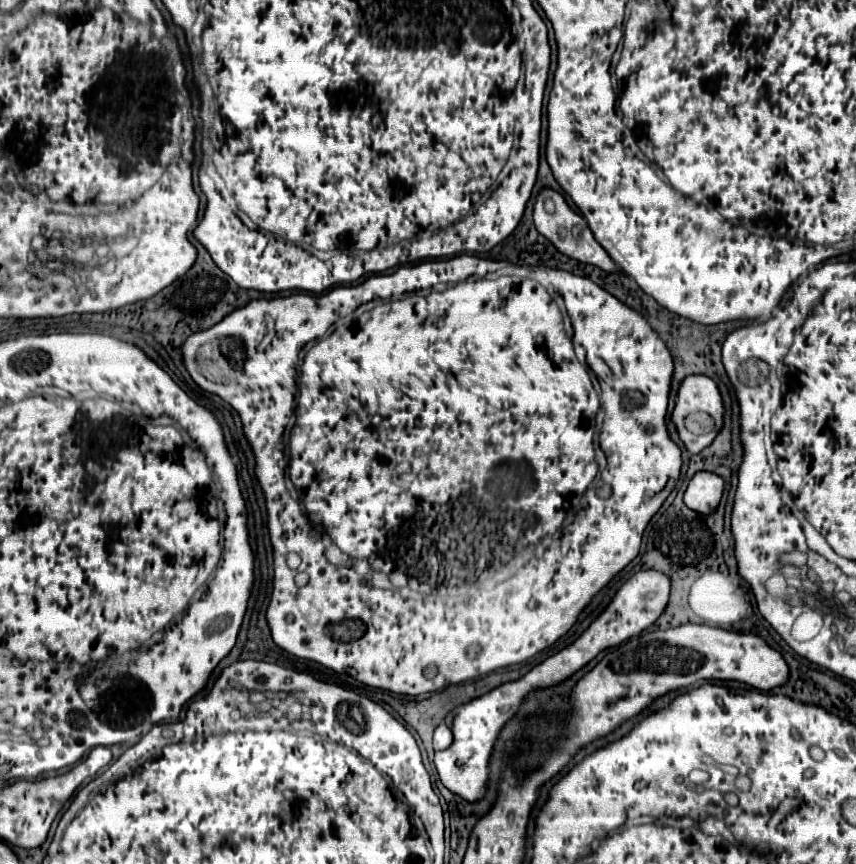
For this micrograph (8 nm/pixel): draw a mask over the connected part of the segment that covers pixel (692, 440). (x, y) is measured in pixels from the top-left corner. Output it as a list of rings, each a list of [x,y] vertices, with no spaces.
[[[705,375],[685,377],[685,381],[679,387],[677,405],[675,405],[671,421],[675,423],[681,443],[685,445],[685,449],[689,453],[697,455],[715,441],[717,433],[723,427],[723,415],[725,415],[725,407],[723,407],[723,399],[721,399],[721,391],[719,391],[717,383]]]

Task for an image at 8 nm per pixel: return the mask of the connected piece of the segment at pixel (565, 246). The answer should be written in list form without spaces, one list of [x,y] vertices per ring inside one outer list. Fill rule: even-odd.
[[[543,189],[543,191],[539,193],[539,197],[537,197],[535,211],[533,211],[533,219],[535,219],[537,231],[539,231],[541,235],[545,235],[563,255],[567,255],[567,257],[571,257],[571,259],[577,259],[577,261],[581,261],[581,263],[595,265],[595,267],[599,267],[599,269],[603,269],[603,271],[607,271],[607,273],[617,273],[617,271],[621,271],[621,269],[613,263],[613,259],[605,253],[605,249],[595,241],[595,237],[593,237],[593,233],[591,233],[587,221],[585,221],[581,215],[577,215],[577,213],[565,203],[565,199],[563,199],[561,193],[557,193],[557,191],[553,191],[553,189]]]

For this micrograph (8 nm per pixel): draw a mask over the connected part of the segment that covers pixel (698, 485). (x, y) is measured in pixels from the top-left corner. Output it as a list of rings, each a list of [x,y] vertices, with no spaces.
[[[701,471],[691,479],[683,501],[689,509],[693,509],[701,515],[711,515],[711,513],[715,513],[715,509],[721,503],[723,487],[725,487],[725,483],[719,475]]]

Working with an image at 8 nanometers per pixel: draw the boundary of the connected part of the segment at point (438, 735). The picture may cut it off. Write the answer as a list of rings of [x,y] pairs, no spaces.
[[[441,723],[441,725],[435,729],[435,737],[433,737],[435,751],[447,749],[451,743],[453,743],[453,733],[451,733],[451,729],[449,729],[445,723]]]

